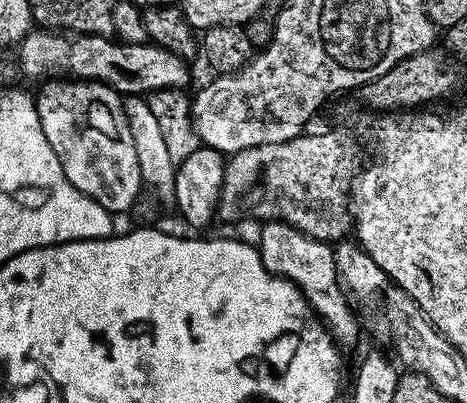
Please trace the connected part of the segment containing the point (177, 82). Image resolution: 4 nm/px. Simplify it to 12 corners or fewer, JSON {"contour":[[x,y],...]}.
{"contour":[[19,42],[31,81],[100,81],[120,95],[183,89],[188,62],[154,43]]}

